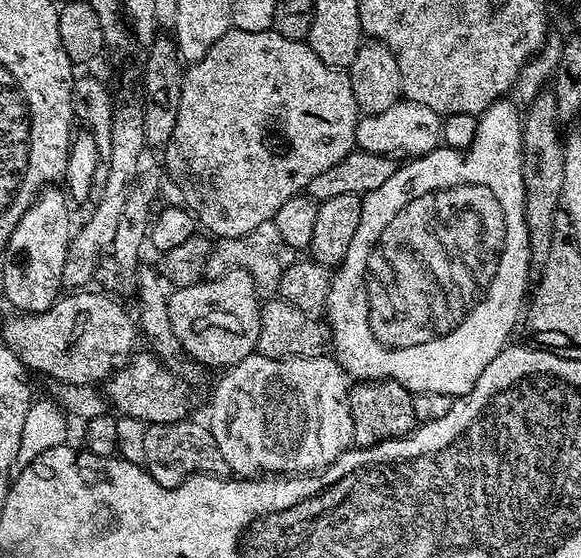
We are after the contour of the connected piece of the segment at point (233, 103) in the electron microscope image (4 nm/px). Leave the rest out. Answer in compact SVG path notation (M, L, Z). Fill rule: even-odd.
M232 27L230 32L217 38L217 42L209 46L209 52L203 58L196 64L190 65L183 73L181 106L177 110L177 127L173 129L173 138L165 146L167 172L171 175L172 182L179 187L184 200L182 203L193 213L200 229L206 230L212 237L219 240L237 238L257 230L257 226L272 223L277 210L281 210L281 206L289 202L289 198L300 195L309 186L309 182L317 178L317 174L322 174L325 170L337 166L341 158L356 151L355 135L360 119L361 113L353 98L350 75L344 69L325 66L325 62L321 62L321 58L313 54L310 44L293 38L285 38L274 30L254 32Z

